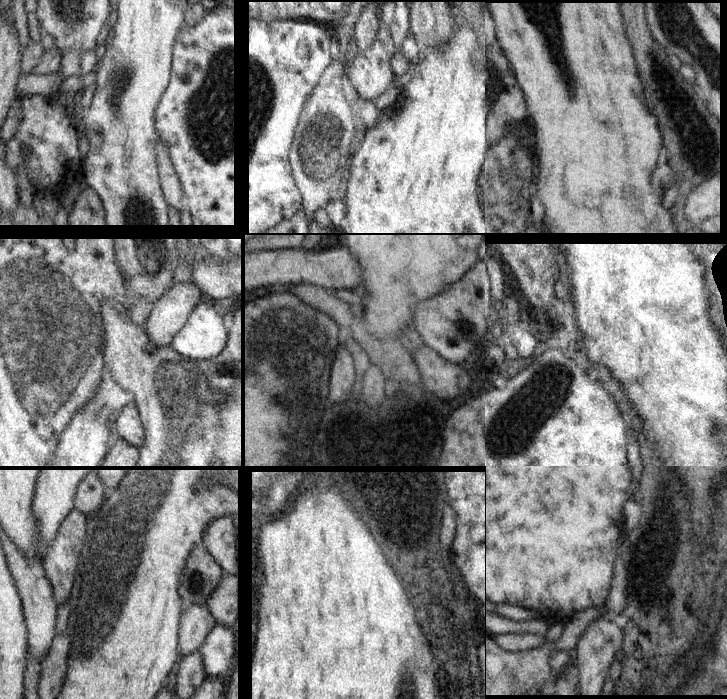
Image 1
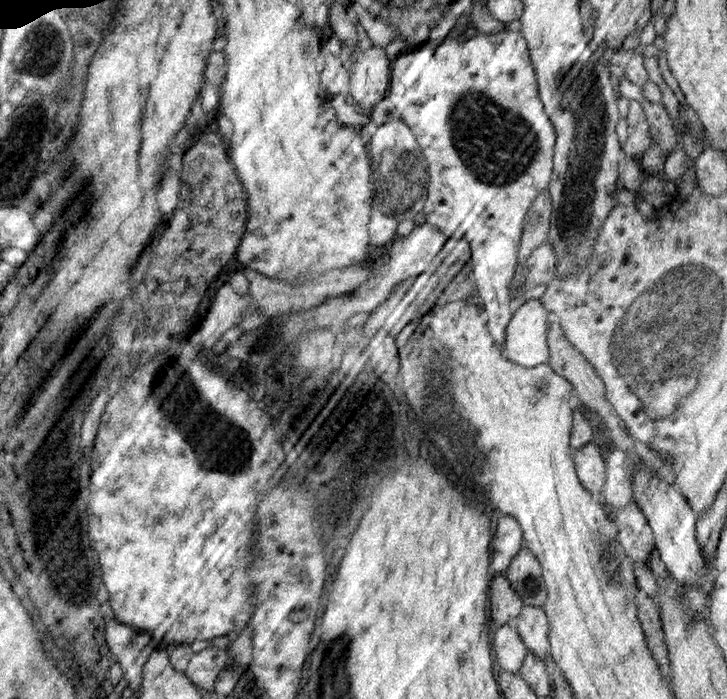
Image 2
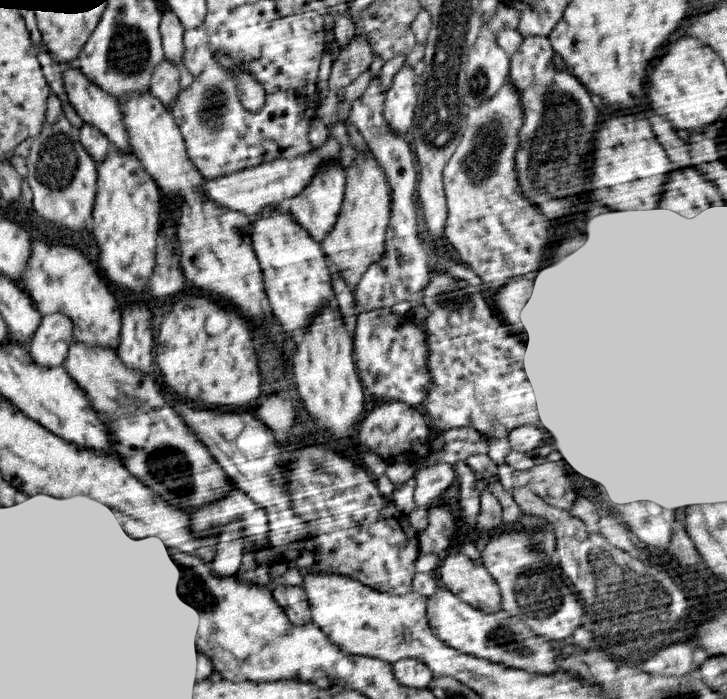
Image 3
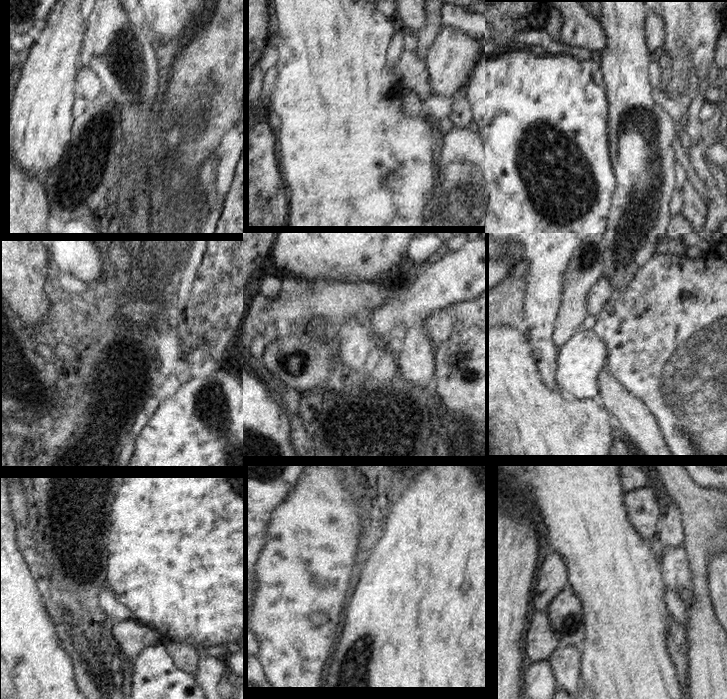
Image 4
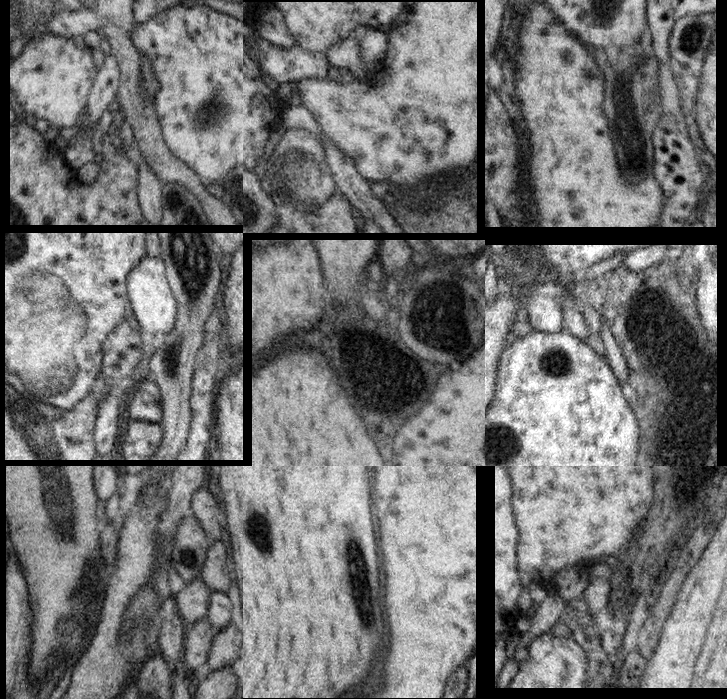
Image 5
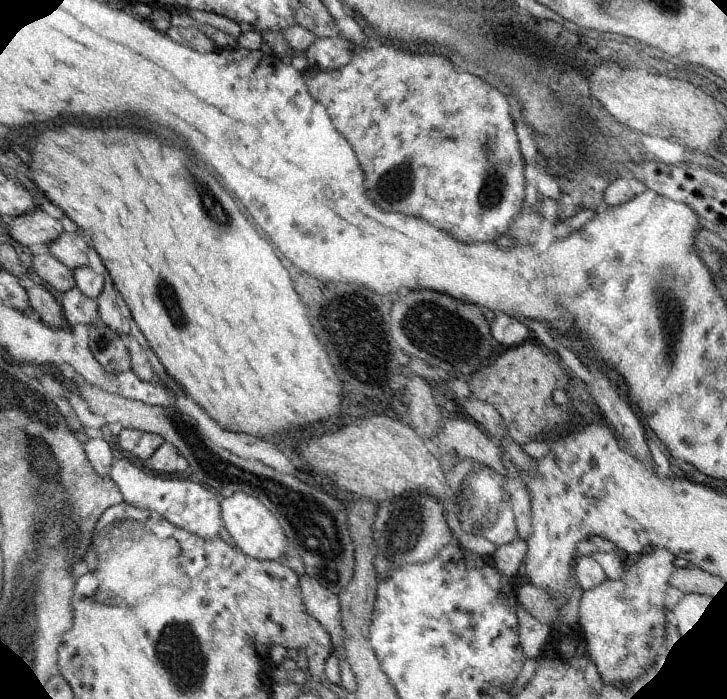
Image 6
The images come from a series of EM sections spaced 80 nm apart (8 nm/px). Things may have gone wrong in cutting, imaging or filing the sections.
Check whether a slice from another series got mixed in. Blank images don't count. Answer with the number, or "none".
3

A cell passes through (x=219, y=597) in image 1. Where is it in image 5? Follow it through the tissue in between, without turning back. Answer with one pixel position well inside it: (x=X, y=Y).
(x=214, y=574)

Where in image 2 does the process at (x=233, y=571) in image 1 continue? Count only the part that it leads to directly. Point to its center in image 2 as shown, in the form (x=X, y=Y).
(x=508, y=536)

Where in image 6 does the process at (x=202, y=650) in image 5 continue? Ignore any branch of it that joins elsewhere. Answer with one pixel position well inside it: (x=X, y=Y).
(x=60, y=278)

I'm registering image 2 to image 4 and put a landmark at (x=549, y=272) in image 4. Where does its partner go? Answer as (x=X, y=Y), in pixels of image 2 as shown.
(x=498, y=240)

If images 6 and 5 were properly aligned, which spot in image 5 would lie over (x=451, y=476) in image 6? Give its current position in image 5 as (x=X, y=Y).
(x=292, y=212)

